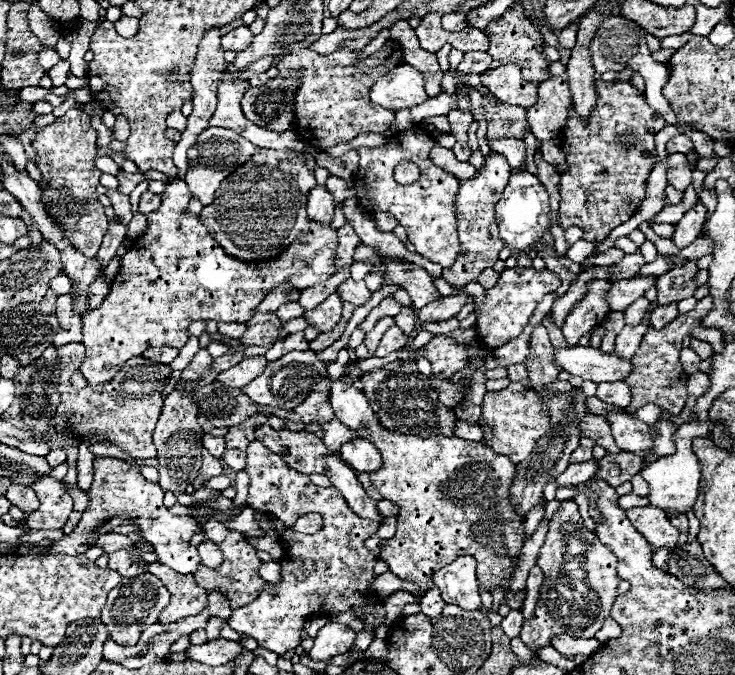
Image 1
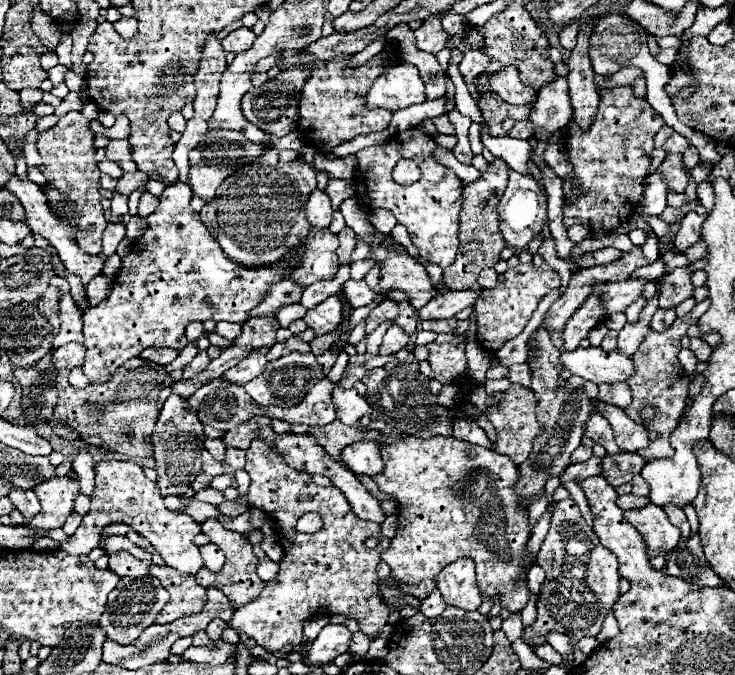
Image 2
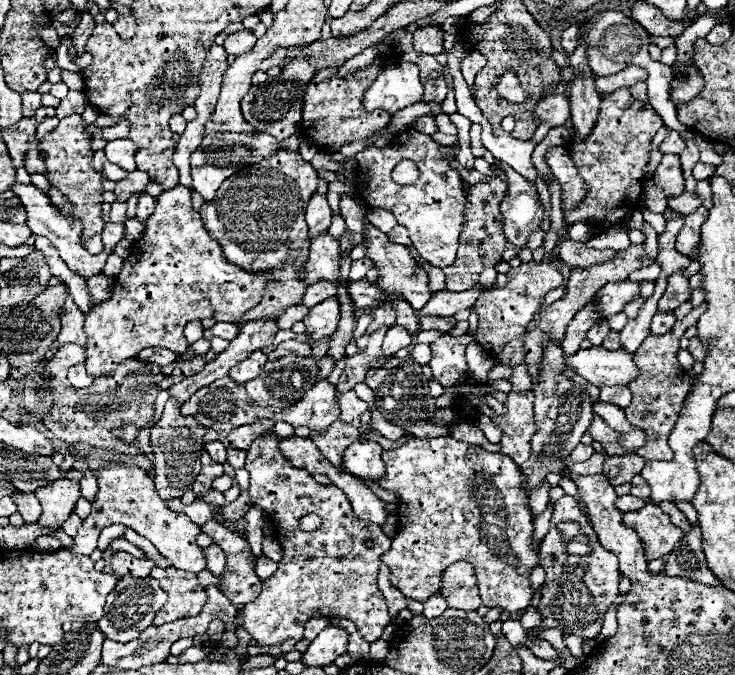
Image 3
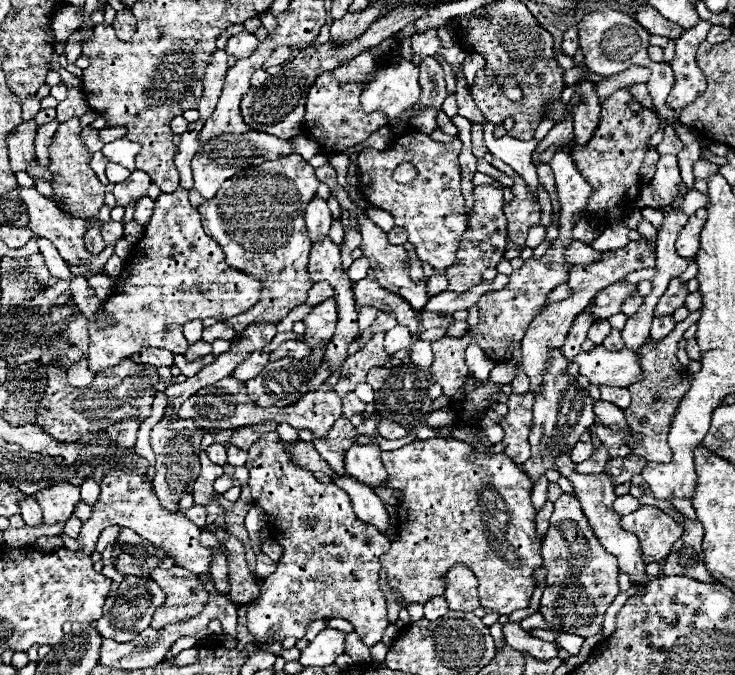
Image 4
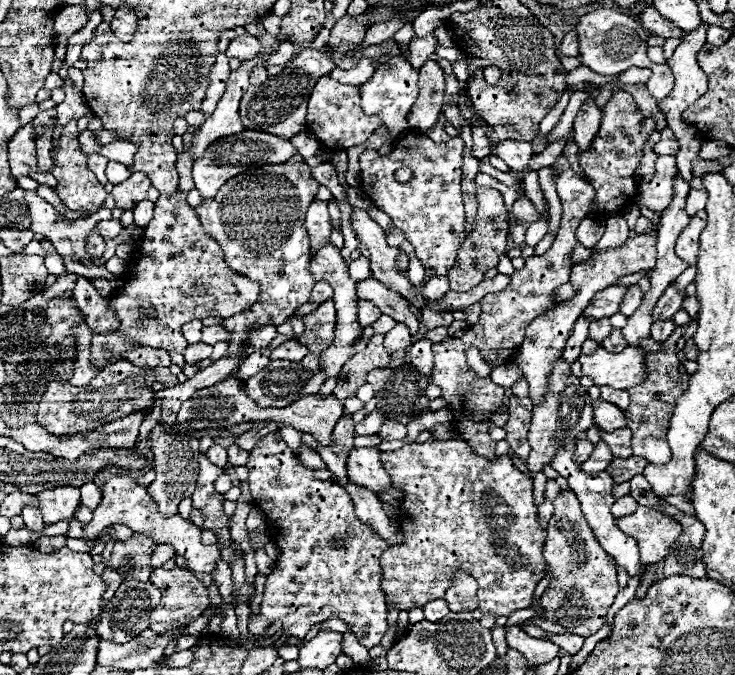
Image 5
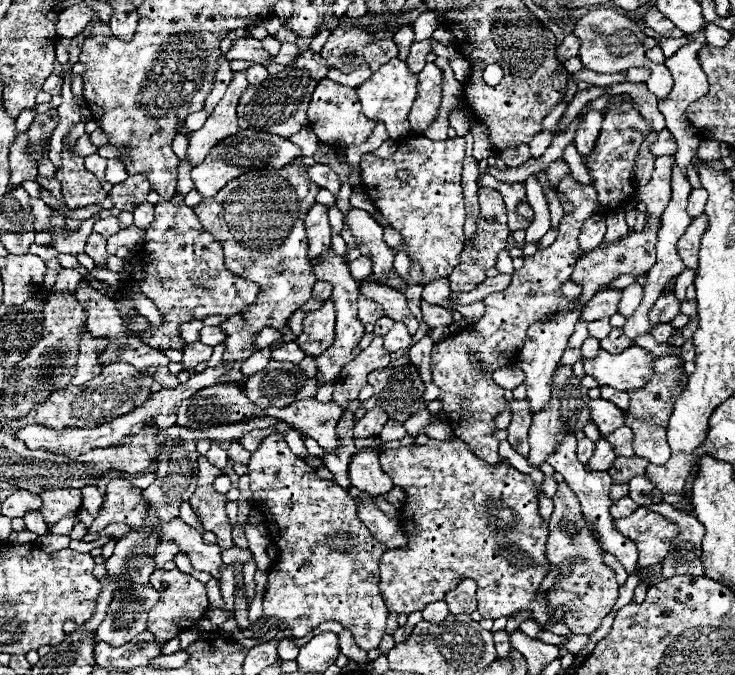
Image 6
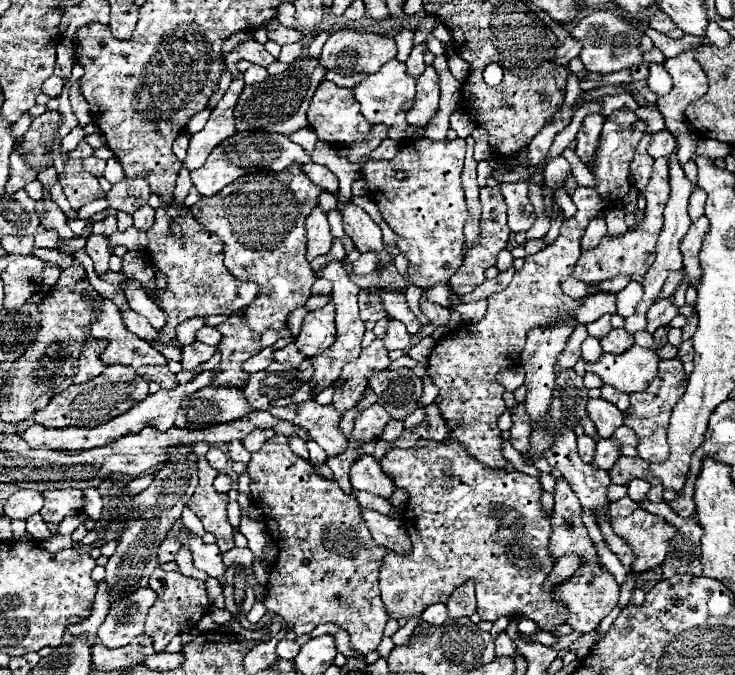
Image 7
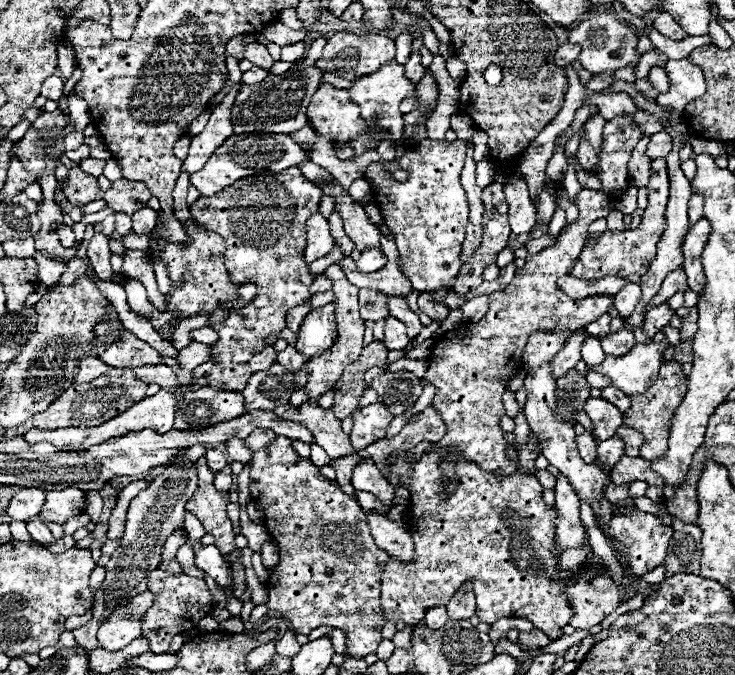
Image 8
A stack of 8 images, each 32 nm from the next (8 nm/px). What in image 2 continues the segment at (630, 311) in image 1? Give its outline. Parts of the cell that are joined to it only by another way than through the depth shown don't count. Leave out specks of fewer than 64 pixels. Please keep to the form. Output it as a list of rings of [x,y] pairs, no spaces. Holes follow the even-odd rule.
[[[639,297],[636,301],[634,301],[626,310],[624,310],[624,314],[626,314],[626,318],[628,318],[628,322],[630,324],[634,324],[634,322],[638,322],[638,318],[640,318],[640,312],[644,310],[644,306],[646,306],[646,298]]]

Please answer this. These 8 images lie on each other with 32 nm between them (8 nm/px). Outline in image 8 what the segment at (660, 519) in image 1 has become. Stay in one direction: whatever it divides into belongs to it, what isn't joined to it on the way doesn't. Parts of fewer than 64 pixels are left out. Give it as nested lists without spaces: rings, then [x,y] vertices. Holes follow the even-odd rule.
[[[634,510],[628,516],[614,516],[612,522],[608,524],[608,532],[626,550],[630,550],[630,562],[628,564],[624,564],[624,560],[620,558],[620,562],[628,570],[630,578],[638,578],[638,576],[654,570],[656,566],[660,566],[664,562],[664,558],[666,558],[666,548],[668,548],[668,542],[672,538],[672,534],[674,534],[672,526],[664,526],[658,516],[642,512],[642,510]]]

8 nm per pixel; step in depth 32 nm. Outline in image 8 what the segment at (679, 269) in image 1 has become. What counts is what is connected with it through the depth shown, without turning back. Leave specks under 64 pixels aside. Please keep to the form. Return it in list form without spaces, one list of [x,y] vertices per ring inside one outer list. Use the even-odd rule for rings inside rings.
[[[662,302],[662,304],[658,304],[658,306],[652,306],[648,312],[646,312],[646,322],[644,322],[644,332],[652,338],[660,328],[664,328],[664,326],[668,326],[670,324],[670,320],[672,320],[672,316],[676,314],[676,310],[672,310],[670,306],[668,306],[668,302]]]

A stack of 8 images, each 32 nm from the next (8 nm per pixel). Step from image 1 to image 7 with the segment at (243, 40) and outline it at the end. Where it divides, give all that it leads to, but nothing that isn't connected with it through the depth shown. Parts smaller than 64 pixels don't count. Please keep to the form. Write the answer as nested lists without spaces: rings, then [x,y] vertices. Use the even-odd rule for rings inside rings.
[[[246,40],[246,42],[240,42],[238,44],[238,48],[234,48],[232,52],[228,52],[228,54],[224,54],[224,60],[226,60],[226,64],[228,64],[228,68],[230,68],[230,72],[232,78],[237,78],[240,74],[240,71],[236,68],[234,62],[238,62],[238,60],[248,60],[248,62],[252,62],[252,64],[260,64],[260,66],[270,66],[272,62],[274,62],[274,58],[264,50],[264,46],[260,44],[260,42],[256,42],[256,40]]]

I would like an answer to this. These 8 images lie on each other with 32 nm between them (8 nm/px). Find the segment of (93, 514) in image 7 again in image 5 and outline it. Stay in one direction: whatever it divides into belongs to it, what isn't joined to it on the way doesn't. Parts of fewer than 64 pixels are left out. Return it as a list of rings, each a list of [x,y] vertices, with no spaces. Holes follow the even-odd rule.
[[[88,482],[88,484],[80,486],[80,490],[82,490],[82,504],[88,506],[90,510],[94,510],[100,502],[100,488],[94,482]]]

